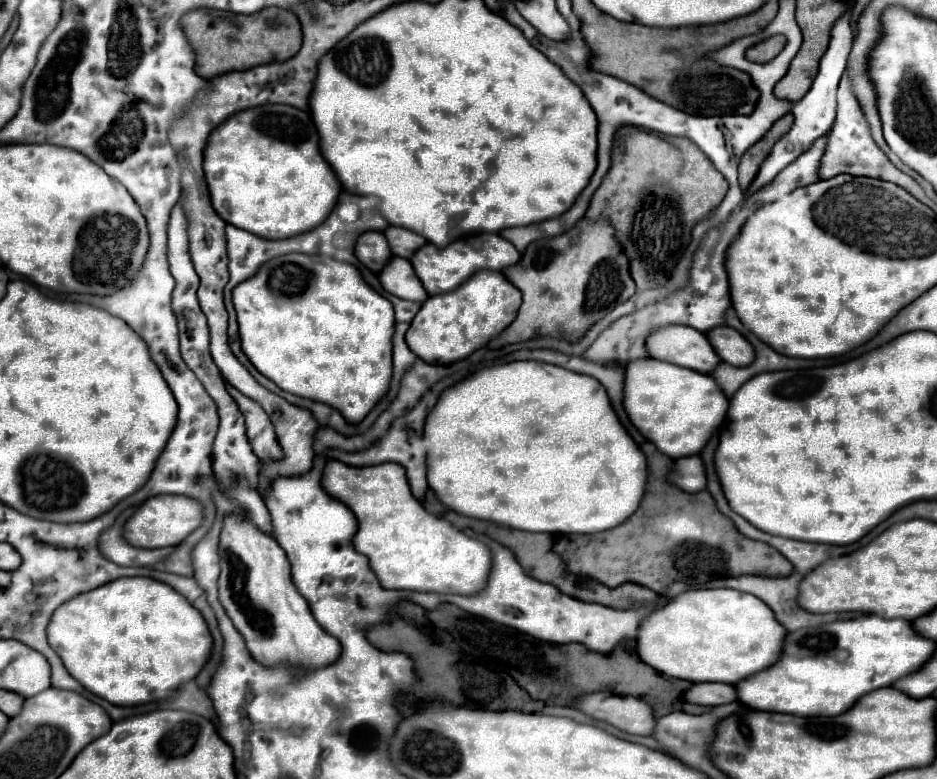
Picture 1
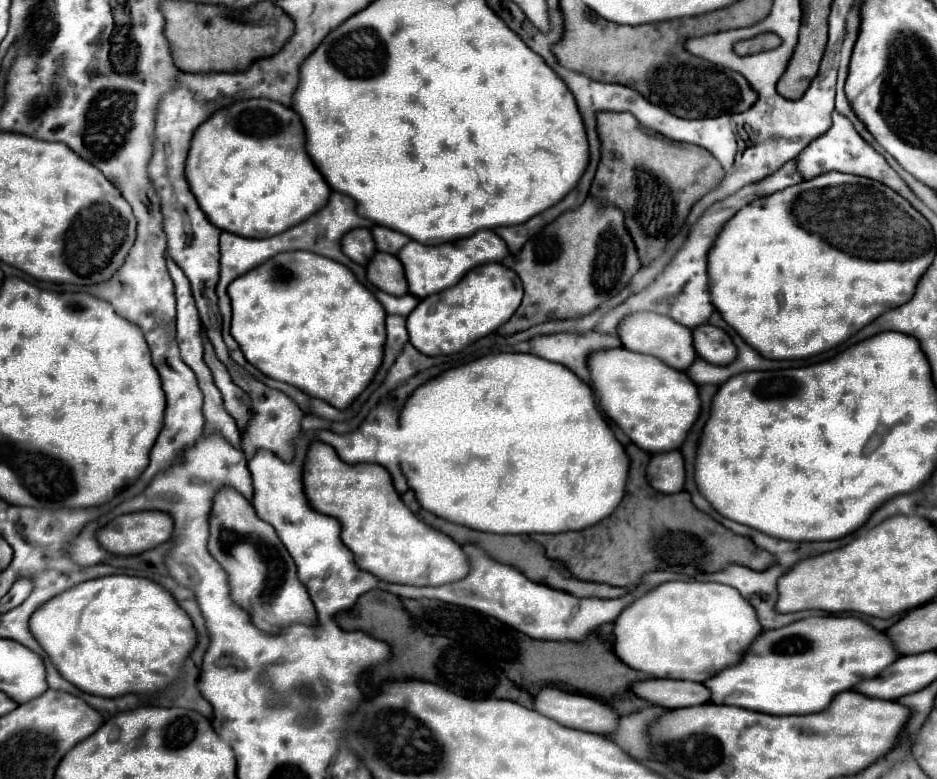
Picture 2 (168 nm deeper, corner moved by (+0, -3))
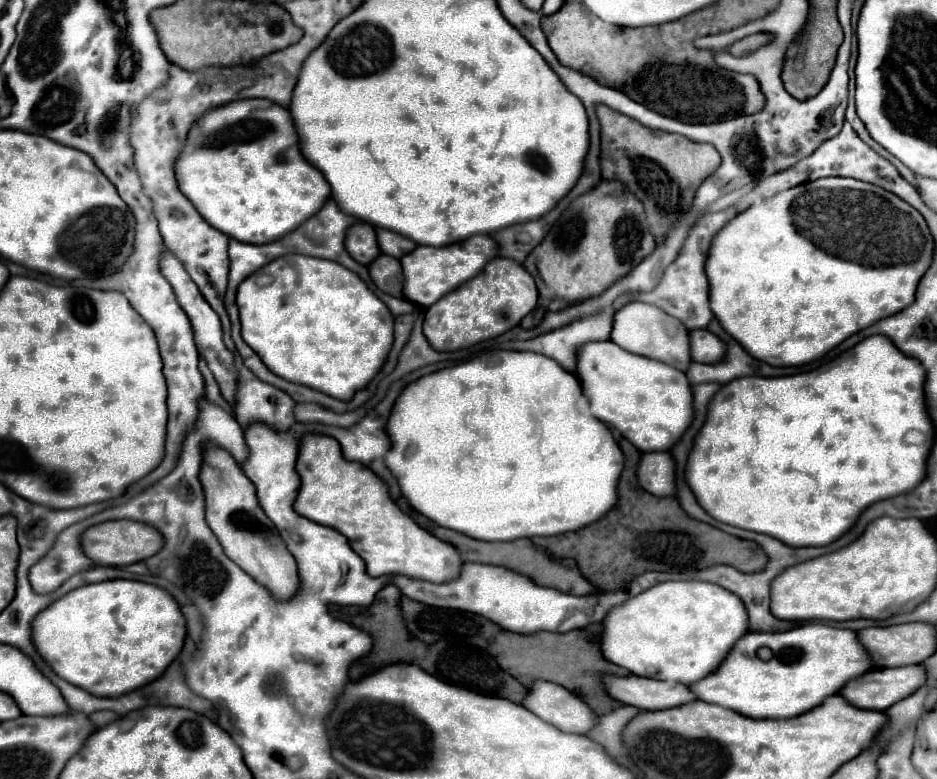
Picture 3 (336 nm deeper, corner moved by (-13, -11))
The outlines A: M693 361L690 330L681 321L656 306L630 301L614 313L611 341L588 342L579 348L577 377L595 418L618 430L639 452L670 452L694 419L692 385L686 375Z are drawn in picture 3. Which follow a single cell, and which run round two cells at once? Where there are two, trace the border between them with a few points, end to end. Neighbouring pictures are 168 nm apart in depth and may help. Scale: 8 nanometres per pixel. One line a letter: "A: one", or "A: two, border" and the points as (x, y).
A: two, border (611, 341), (614, 341), (628, 351), (662, 361), (685, 372)

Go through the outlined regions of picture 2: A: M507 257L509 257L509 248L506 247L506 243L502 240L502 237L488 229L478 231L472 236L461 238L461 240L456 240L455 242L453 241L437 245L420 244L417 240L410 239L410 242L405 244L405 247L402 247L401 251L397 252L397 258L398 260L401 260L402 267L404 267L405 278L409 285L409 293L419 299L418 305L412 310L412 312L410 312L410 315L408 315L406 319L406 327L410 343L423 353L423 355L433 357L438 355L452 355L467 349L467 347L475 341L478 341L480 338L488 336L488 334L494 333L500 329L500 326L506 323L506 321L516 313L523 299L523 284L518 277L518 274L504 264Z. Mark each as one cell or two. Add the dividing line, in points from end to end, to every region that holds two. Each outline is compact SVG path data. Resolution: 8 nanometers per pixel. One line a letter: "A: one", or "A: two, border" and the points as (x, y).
A: two, border (503, 263), (479, 263), (454, 285), (419, 299)

